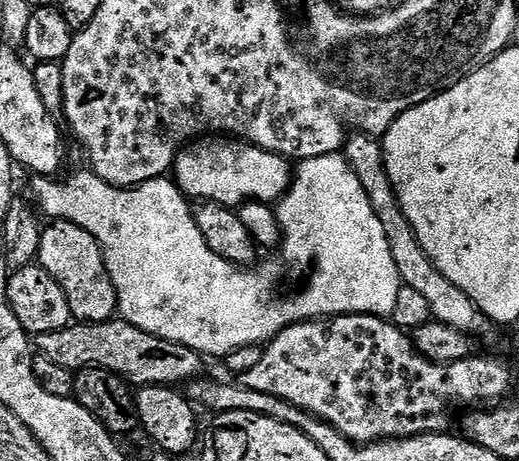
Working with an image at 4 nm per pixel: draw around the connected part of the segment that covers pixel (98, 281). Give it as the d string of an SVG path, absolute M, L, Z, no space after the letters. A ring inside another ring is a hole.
M51 220L43 228L36 261L60 283L75 322L100 323L111 320L118 313L118 292L110 278L102 244L84 227L71 221Z

